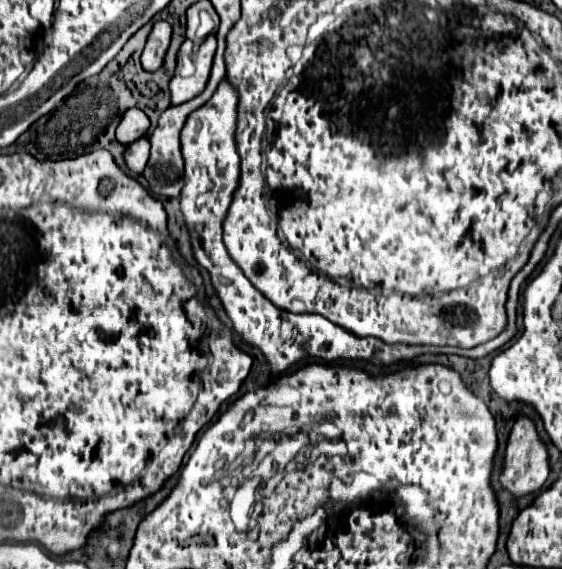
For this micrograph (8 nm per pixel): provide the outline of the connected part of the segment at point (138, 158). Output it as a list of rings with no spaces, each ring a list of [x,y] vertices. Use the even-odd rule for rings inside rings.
[[[146,137],[130,143],[124,151],[124,161],[126,161],[126,167],[134,173],[142,173],[144,167],[146,167],[146,161],[148,161],[148,155],[150,155],[150,141]]]

